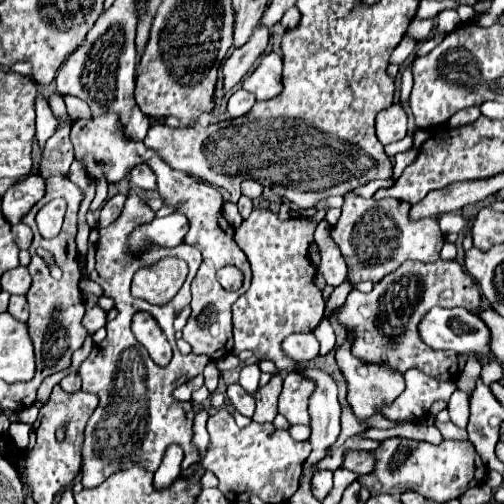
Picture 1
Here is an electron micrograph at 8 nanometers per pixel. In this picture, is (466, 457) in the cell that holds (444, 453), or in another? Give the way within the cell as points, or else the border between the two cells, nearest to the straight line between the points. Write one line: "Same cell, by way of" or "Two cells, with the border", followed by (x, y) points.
Same cell, by way of (455, 458)

